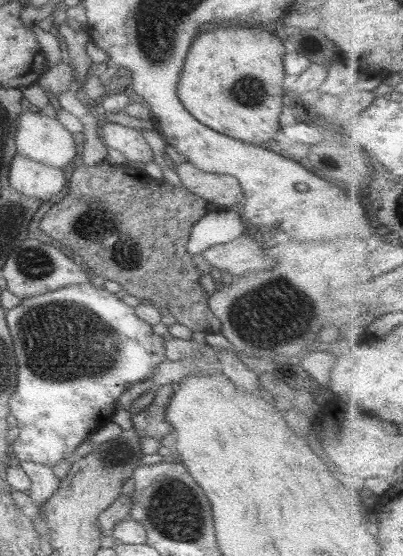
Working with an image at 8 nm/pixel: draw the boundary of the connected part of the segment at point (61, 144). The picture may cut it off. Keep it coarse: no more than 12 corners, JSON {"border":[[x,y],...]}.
{"border":[[22,112],[18,153],[49,167],[77,163],[81,146],[57,118]]}

